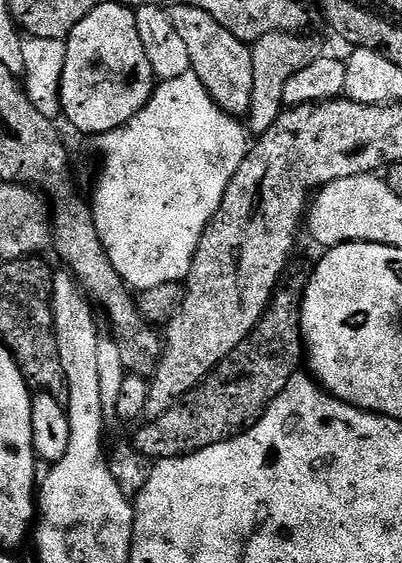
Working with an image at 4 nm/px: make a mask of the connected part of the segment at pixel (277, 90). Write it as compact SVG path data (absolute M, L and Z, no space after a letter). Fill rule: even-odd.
M275 31L266 33L257 43L251 44L252 60L254 61L254 89L252 90L252 108L246 116L246 127L253 136L259 137L278 121L280 114L286 110L284 106L284 94L286 93L286 81L298 73L298 69L306 69L322 54L322 48L304 33L291 31Z

